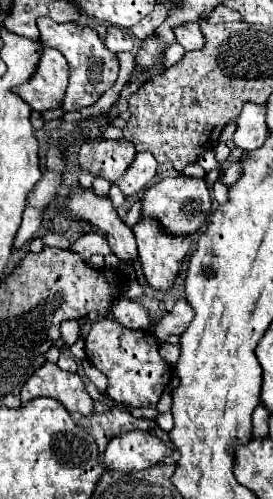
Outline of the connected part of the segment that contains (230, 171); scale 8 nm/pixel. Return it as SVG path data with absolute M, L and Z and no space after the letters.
M237 160L237 162L233 162L233 164L225 170L223 182L225 182L225 184L235 184L235 182L241 178L241 174L243 174L243 164L241 164L241 160Z

